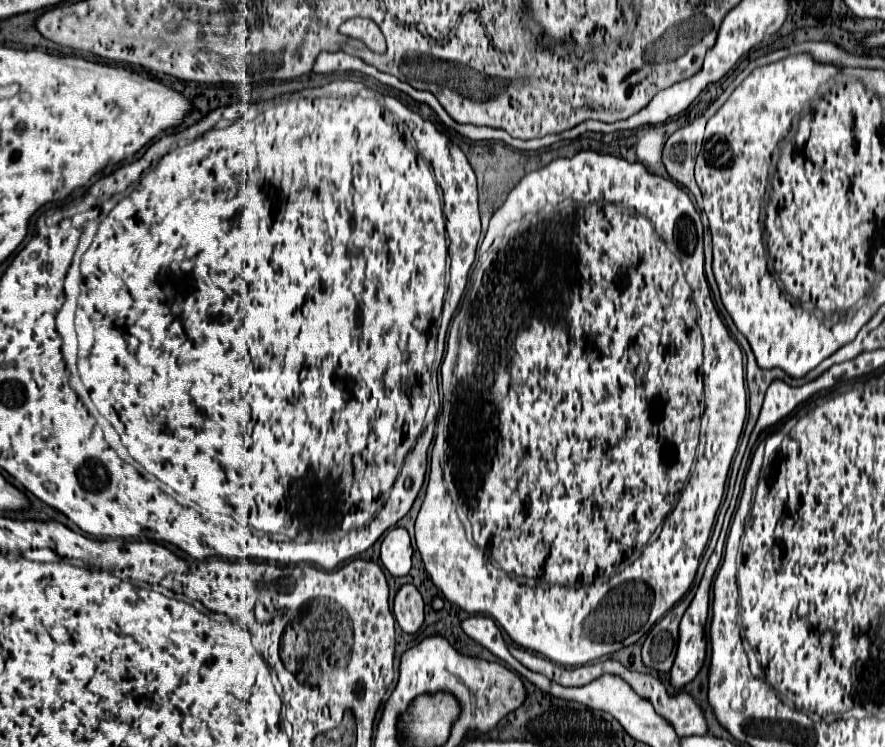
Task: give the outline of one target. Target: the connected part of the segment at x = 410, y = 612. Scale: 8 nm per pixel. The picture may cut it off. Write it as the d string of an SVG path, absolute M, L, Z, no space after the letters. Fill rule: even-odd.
M403 584L393 600L393 614L403 632L415 634L423 624L423 598L413 584Z

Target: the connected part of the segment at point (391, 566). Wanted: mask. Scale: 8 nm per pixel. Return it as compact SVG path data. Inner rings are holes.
M391 528L381 542L381 562L393 576L405 576L411 570L411 540L405 528Z

